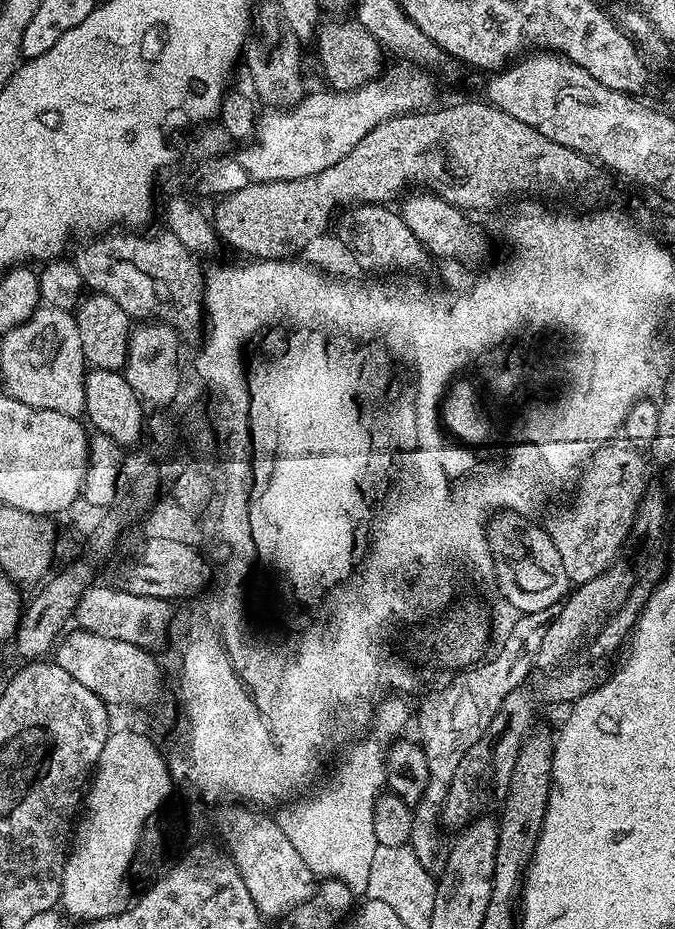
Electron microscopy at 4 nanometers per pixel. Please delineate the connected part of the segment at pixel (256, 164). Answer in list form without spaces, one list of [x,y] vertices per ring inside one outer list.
[[[335,91],[316,92],[305,95],[304,99],[295,108],[281,111],[279,114],[268,114],[258,124],[258,135],[254,143],[244,153],[238,156],[241,166],[248,174],[249,181],[263,182],[266,180],[293,180],[294,178],[306,178],[310,174],[316,174],[324,168],[325,164],[331,164],[336,156],[347,152],[353,141],[358,137],[358,131],[354,130],[356,124],[356,104],[352,98],[345,98]]]

